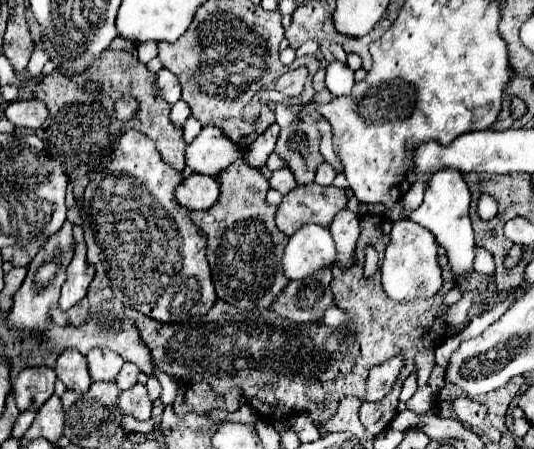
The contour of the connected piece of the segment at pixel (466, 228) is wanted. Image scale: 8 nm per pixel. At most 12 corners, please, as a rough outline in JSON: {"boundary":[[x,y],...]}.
{"boundary":[[457,170],[437,172],[407,220],[445,248],[455,284],[473,272],[471,194]]}

